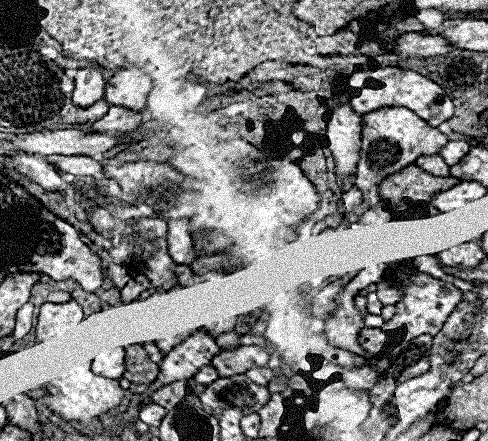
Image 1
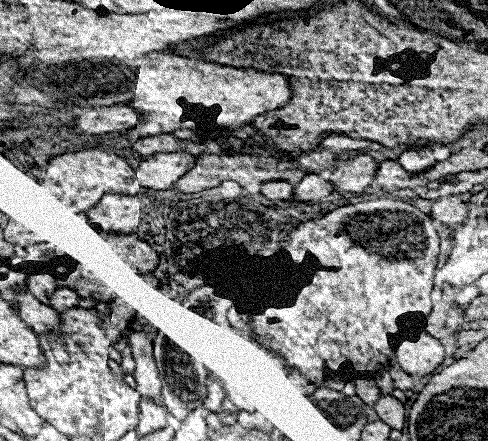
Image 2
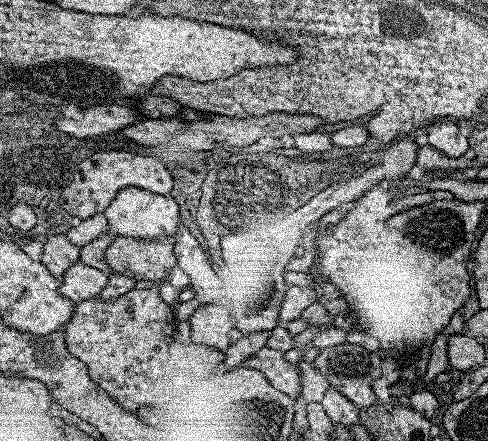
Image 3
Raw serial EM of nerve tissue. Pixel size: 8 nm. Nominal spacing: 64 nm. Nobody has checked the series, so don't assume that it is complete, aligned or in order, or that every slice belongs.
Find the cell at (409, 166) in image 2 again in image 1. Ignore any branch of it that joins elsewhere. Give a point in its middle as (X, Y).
(90, 87)

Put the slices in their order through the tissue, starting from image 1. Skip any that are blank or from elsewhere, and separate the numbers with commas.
1, 3, 2

